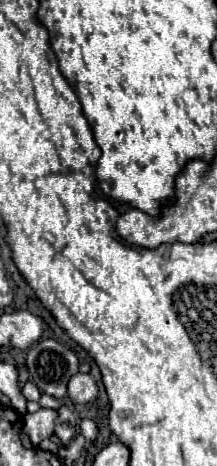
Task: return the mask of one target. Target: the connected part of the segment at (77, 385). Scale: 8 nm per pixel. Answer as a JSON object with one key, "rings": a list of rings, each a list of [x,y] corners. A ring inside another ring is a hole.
{"rings":[[[74,374],[68,382],[68,396],[74,404],[90,404],[98,398],[98,386],[90,374]]]}

